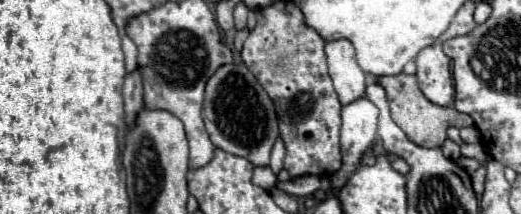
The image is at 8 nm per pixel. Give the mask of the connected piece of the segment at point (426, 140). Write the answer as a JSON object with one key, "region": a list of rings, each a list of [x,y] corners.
{"region":[[[407,74],[379,76],[377,82],[387,92],[387,100],[389,100],[389,106],[391,106],[391,118],[395,120],[395,124],[409,136],[409,140],[413,140],[415,144],[419,144],[423,148],[439,148],[447,138],[449,126],[457,126],[457,128],[473,126],[473,118],[457,112],[453,106],[437,106],[437,104],[429,102],[423,96],[423,92],[419,90],[415,76],[407,76]]]}

